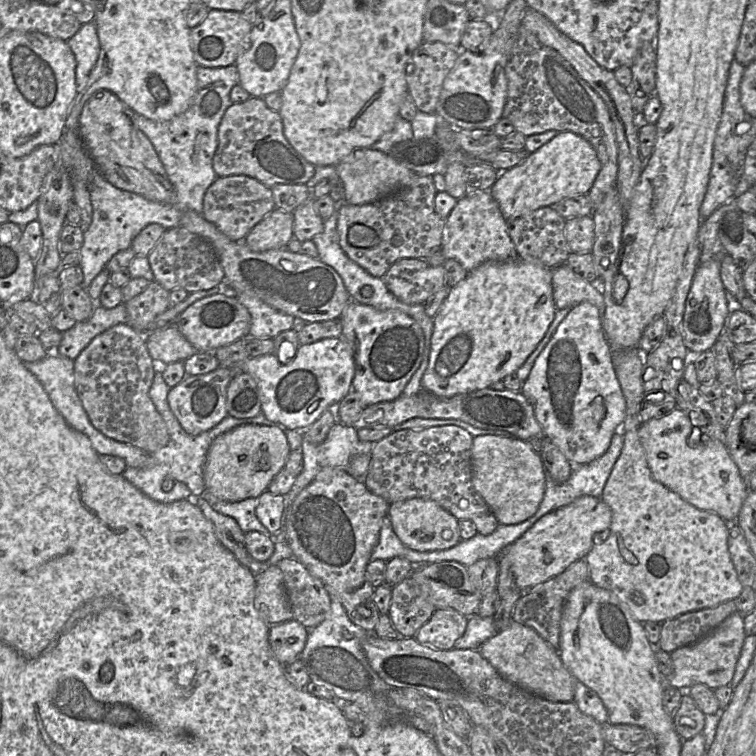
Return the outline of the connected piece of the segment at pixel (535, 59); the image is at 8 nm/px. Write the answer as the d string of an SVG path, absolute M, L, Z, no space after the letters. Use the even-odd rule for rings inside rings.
M523 26L516 35L506 74L508 94L502 117L509 119L517 132L528 137L549 130L571 131L585 138L595 149L601 169L588 196L596 210L608 191L616 186L618 176L618 145L607 105L564 57L541 44Z

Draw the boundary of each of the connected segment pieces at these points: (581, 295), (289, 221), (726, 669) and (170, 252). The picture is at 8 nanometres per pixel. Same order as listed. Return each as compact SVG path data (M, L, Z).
M566 263L552 270L552 287L557 309L573 308L581 302L590 302L603 315L604 295L594 285L576 274Z
M275 208L249 231L244 242L255 252L286 248L294 237L293 224L292 212Z
M734 612L698 641L670 652L673 673L666 677L666 686L687 690L694 684L702 683L714 690L730 685L745 637L744 615Z
M181 226L166 229L147 256L154 280L169 291L175 288L183 288L189 293L198 290L207 290L218 285L224 279L224 270L212 244L205 238L191 233Z

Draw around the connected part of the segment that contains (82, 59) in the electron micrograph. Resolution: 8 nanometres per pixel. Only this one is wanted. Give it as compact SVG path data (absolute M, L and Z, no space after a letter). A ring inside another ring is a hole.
M95 22L83 24L77 33L67 41L76 59L77 93L83 90L89 74L100 53L100 42Z

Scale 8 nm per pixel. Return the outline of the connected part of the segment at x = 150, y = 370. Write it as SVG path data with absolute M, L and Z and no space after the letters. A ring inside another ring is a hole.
M128 323L95 336L74 359L75 388L92 424L106 436L153 453L169 441L166 423L149 390L160 364L149 354L146 335Z

